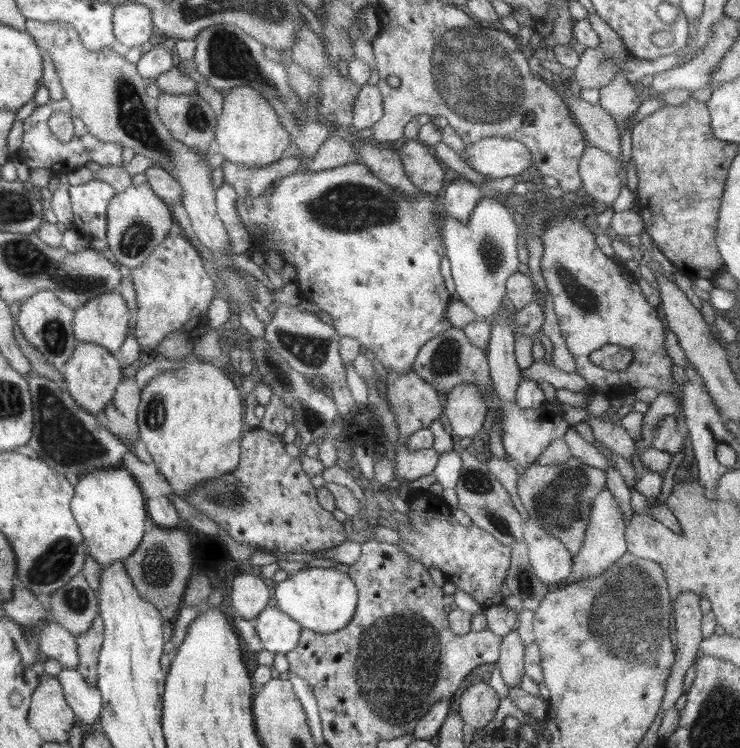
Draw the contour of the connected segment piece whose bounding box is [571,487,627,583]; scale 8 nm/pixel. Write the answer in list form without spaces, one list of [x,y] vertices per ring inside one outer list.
[[[606,488],[600,491],[592,503],[589,524],[585,530],[585,539],[579,548],[578,554],[573,557],[572,574],[574,583],[590,577],[600,576],[608,567],[611,567],[624,553],[627,552],[625,533],[627,527],[625,516],[620,514],[620,506]]]

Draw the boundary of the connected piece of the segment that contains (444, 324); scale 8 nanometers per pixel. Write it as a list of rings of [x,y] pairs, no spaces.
[[[353,160],[348,165],[338,166],[332,169],[325,169],[324,171],[315,171],[312,173],[299,173],[296,175],[288,175],[282,177],[282,179],[276,181],[273,184],[273,188],[271,188],[270,186],[260,196],[257,196],[256,198],[238,197],[236,199],[235,205],[239,219],[241,220],[241,222],[243,222],[243,225],[246,228],[248,228],[248,232],[253,237],[254,251],[263,253],[264,257],[266,258],[267,250],[273,250],[273,248],[275,248],[275,250],[277,250],[277,253],[281,256],[281,258],[283,258],[283,262],[285,264],[291,264],[295,268],[295,271],[297,272],[296,284],[301,299],[314,302],[314,304],[317,304],[321,310],[324,310],[324,312],[330,314],[330,316],[332,317],[332,326],[335,327],[336,332],[339,334],[339,336],[349,336],[350,338],[355,338],[361,344],[364,350],[367,349],[372,350],[372,352],[374,352],[375,354],[375,358],[379,360],[379,362],[383,365],[383,369],[385,369],[387,372],[394,372],[394,374],[406,374],[406,372],[412,372],[412,365],[415,362],[415,356],[417,355],[417,352],[421,349],[421,346],[423,344],[426,344],[428,340],[430,340],[433,336],[439,335],[440,333],[443,333],[447,328],[452,327],[450,319],[446,316],[445,313],[447,311],[447,306],[449,300],[451,299],[451,295],[449,295],[448,291],[446,290],[446,287],[444,285],[444,279],[442,277],[442,274],[440,273],[440,261],[445,255],[445,248],[443,247],[442,244],[441,229],[440,229],[442,218],[436,221],[436,214],[434,214],[434,212],[432,211],[432,208],[434,208],[434,199],[432,198],[428,199],[430,195],[433,196],[434,194],[429,194],[428,192],[419,192],[418,190],[415,196],[405,196],[405,194],[402,194],[399,190],[396,190],[395,188],[388,186],[385,182],[382,182],[376,175],[374,175],[374,173],[372,173],[372,170],[370,170],[368,167],[362,164],[362,162]]]

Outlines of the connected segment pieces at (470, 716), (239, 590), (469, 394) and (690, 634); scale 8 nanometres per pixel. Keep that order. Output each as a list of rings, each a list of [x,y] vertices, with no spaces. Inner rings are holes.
[[[480,681],[462,693],[458,713],[464,723],[474,726],[477,730],[483,730],[494,718],[499,700],[496,691],[489,684]]]
[[[245,573],[233,579],[230,596],[228,608],[232,614],[253,622],[268,607],[270,593],[262,577]]]
[[[462,383],[446,396],[445,413],[455,437],[474,437],[482,430],[487,408],[476,383]]]
[[[685,590],[672,601],[678,649],[675,651],[675,661],[668,675],[666,692],[661,702],[661,710],[664,713],[675,706],[676,700],[682,696],[686,670],[698,659],[696,652],[700,649],[703,640],[701,635],[703,614],[698,604],[700,599],[701,597],[695,592]]]

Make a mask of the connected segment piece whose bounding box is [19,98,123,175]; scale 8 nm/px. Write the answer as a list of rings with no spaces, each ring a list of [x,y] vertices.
[[[63,98],[62,100],[52,100],[50,99],[46,105],[38,105],[23,121],[23,142],[21,145],[21,150],[19,151],[19,156],[21,159],[26,161],[26,166],[30,167],[30,169],[45,169],[51,174],[62,174],[62,172],[70,172],[72,168],[78,168],[87,164],[87,162],[96,162],[96,164],[100,165],[101,167],[104,166],[122,166],[122,145],[121,144],[114,144],[113,142],[102,141],[99,138],[96,138],[84,124],[79,124],[78,121],[76,127],[76,133],[72,137],[69,142],[62,143],[58,137],[56,137],[50,129],[48,129],[48,118],[50,118],[50,114],[52,112],[56,112],[62,110],[62,112],[69,112],[71,110],[71,102]]]

